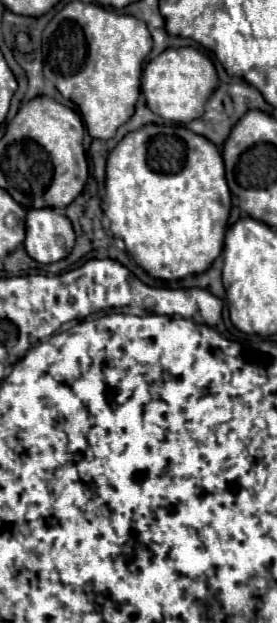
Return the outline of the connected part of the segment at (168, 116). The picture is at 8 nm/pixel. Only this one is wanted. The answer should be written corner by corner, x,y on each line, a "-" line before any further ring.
169,48
147,62
141,76
141,92
157,116
171,122
191,122
203,114
203,104
217,88
219,78
211,58
197,48

